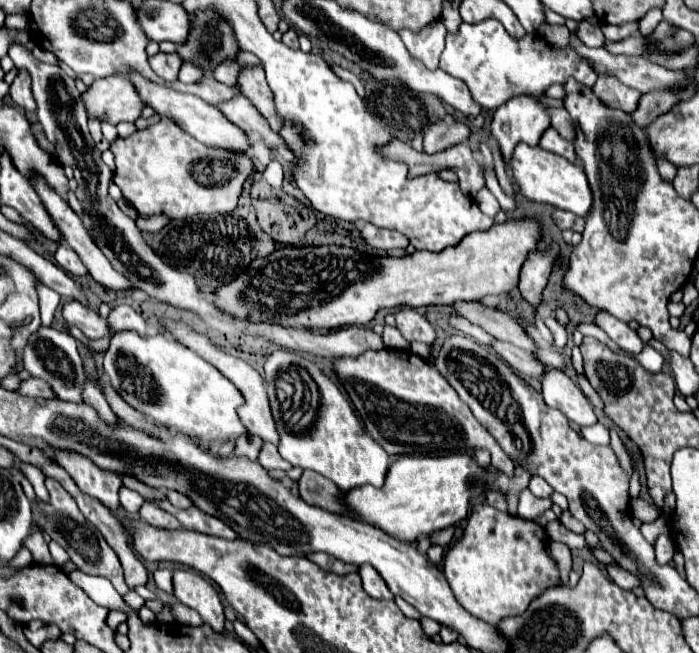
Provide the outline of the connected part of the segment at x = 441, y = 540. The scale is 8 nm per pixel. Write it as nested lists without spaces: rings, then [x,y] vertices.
[[[448,527],[439,532],[435,532],[429,536],[432,544],[437,544],[442,547],[448,546],[454,537],[454,527]]]

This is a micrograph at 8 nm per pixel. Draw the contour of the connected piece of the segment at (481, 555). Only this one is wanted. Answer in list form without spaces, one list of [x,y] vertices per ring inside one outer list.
[[[478,503],[462,537],[444,555],[442,569],[462,607],[474,617],[496,625],[504,617],[522,615],[538,593],[560,585],[558,565],[546,547],[546,529],[536,521],[512,517],[488,503]]]

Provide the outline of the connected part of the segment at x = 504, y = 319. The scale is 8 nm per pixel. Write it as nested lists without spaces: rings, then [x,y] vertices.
[[[458,301],[454,303],[454,307],[462,317],[466,317],[474,325],[480,325],[486,333],[494,335],[496,339],[510,341],[530,353],[536,349],[532,335],[512,315],[490,305],[482,305],[482,301],[470,301],[470,303]]]

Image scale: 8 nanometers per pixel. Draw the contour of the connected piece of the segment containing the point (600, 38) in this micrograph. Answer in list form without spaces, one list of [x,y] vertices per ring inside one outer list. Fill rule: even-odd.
[[[582,21],[578,23],[576,35],[580,37],[580,41],[588,47],[602,47],[604,45],[604,35],[600,29],[594,29],[594,25],[590,21]]]

